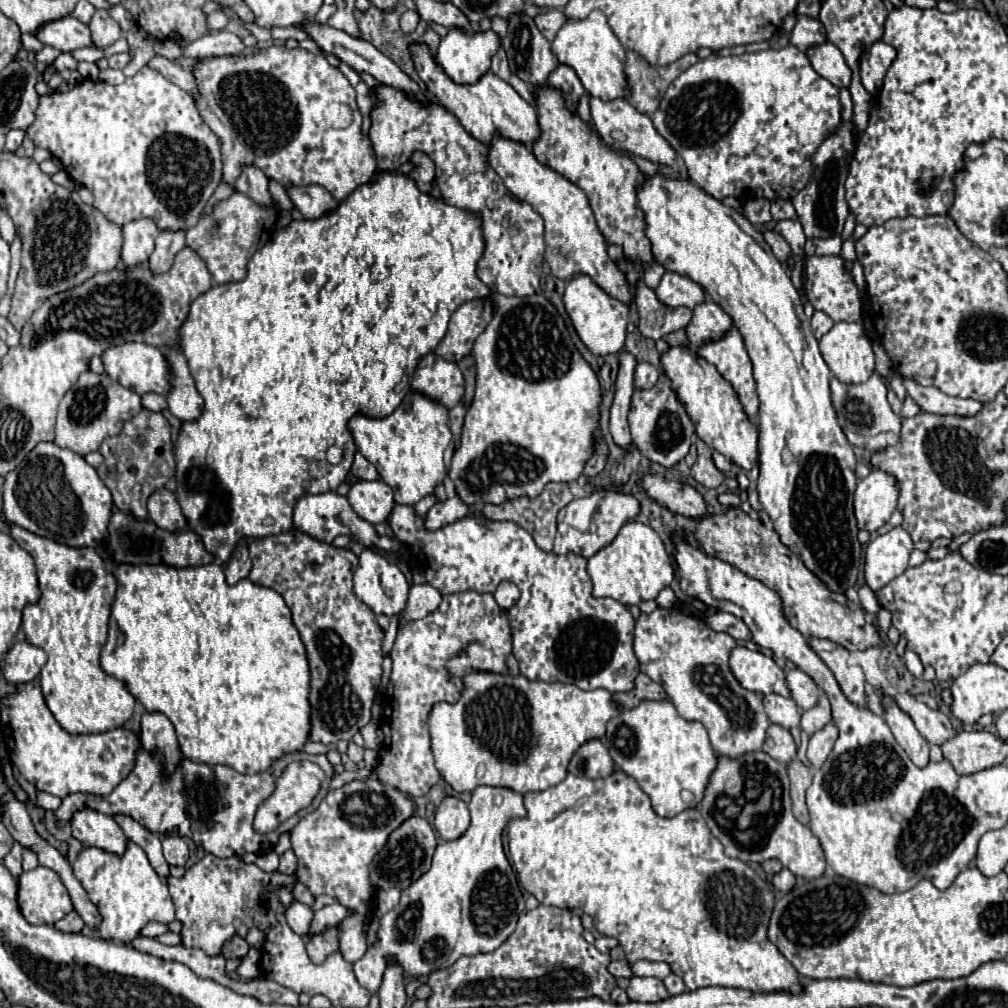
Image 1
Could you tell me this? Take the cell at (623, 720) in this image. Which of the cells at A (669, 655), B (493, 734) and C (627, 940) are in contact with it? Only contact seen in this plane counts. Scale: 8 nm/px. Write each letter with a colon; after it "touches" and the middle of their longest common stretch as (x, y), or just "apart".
A: touches (695, 720)
B: touches (610, 720)
C: touches (649, 797)

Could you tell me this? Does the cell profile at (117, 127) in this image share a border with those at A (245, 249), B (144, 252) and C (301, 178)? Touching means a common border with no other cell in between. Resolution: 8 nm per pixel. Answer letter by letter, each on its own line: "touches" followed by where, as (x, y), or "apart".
A: touches (195, 225)
B: touches (142, 218)
C: touches (213, 134)

